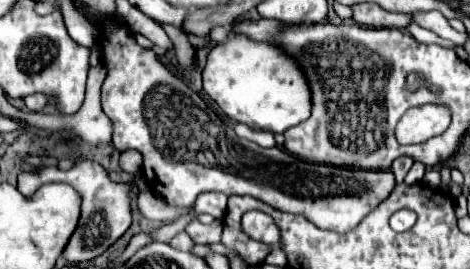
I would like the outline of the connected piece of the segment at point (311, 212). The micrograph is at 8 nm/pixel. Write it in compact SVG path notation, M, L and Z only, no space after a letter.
M111 18L107 24L99 24L99 44L103 64L107 66L107 78L101 90L101 104L105 114L113 122L113 146L119 152L133 148L143 154L143 176L147 184L159 196L167 196L167 204L171 206L189 208L201 192L209 190L225 192L227 196L245 194L263 200L281 212L303 214L317 228L345 234L359 226L361 220L373 208L377 208L381 200L389 198L395 188L395 176L387 170L353 170L329 164L315 164L301 160L285 150L279 150L277 146L261 148L249 140L237 138L233 128L223 124L197 92L193 92L177 74L173 74L153 50L141 48L129 26L115 18Z

